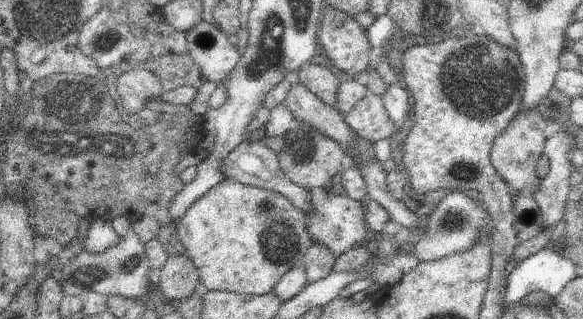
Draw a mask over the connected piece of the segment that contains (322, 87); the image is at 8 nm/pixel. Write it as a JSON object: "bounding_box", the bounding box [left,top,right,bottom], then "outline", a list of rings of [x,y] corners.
{"bounding_box":[299,62,342,106],"outline":[[[309,62],[300,67],[299,83],[304,84],[316,97],[329,106],[334,106],[342,82],[326,63],[312,65]]]}

